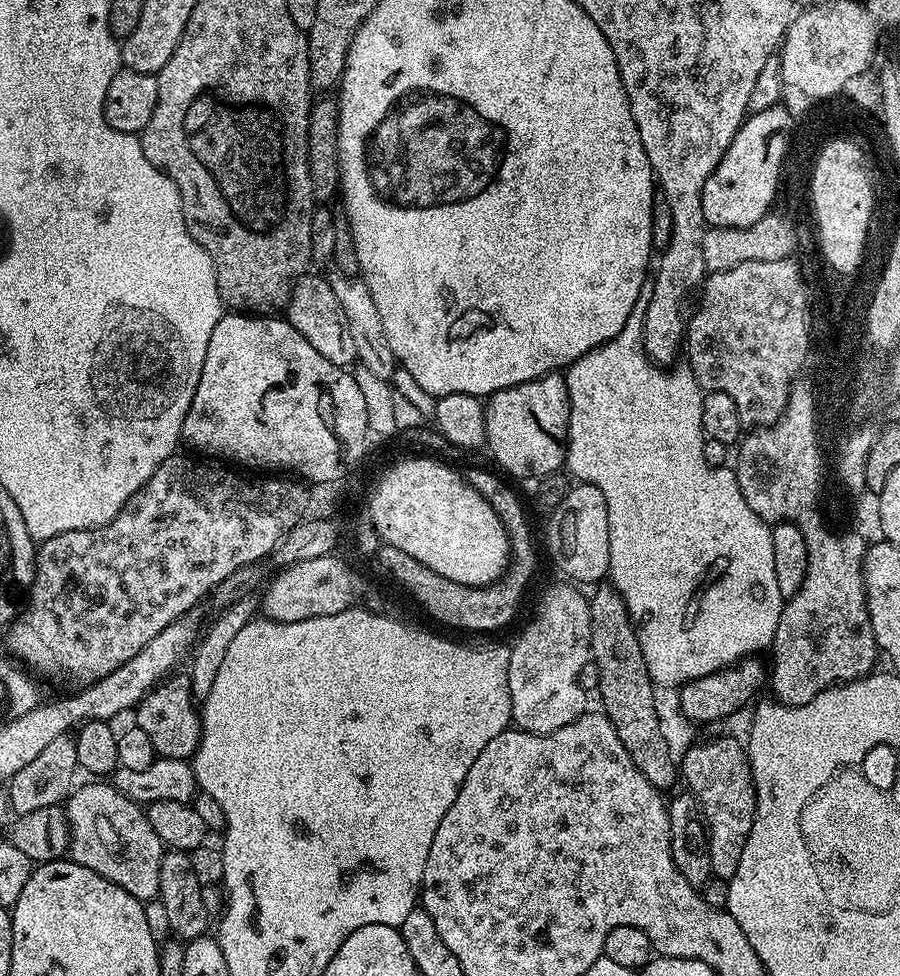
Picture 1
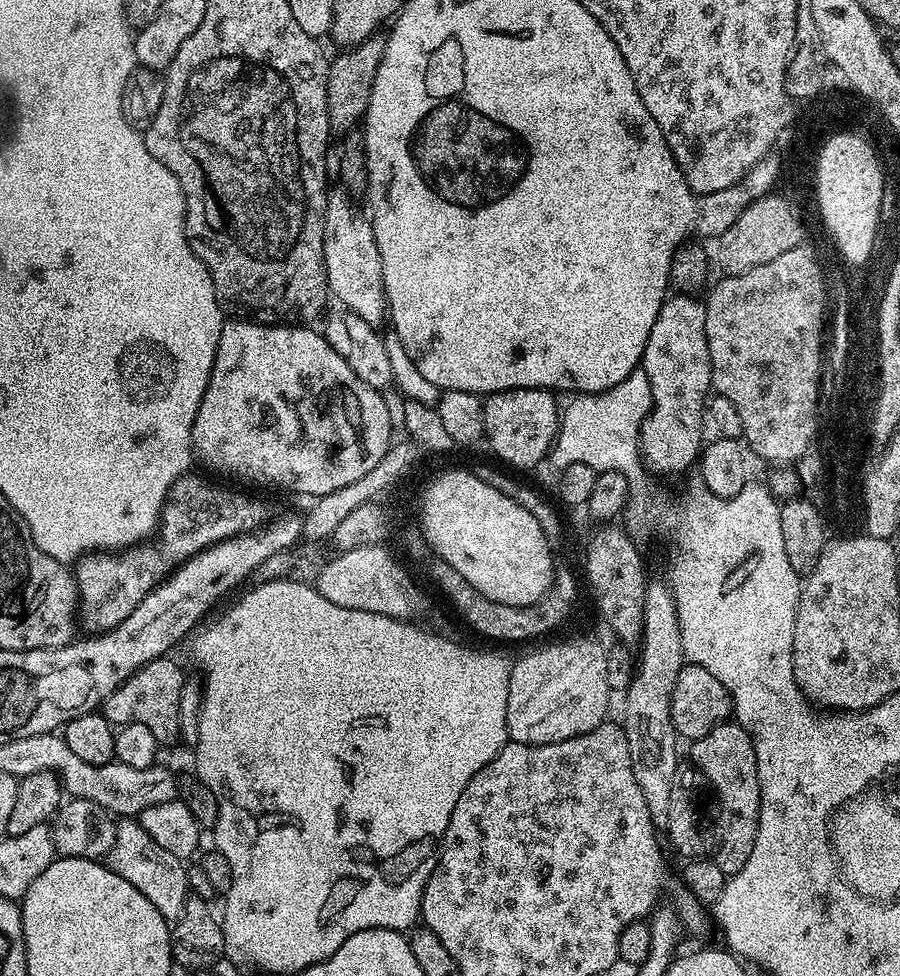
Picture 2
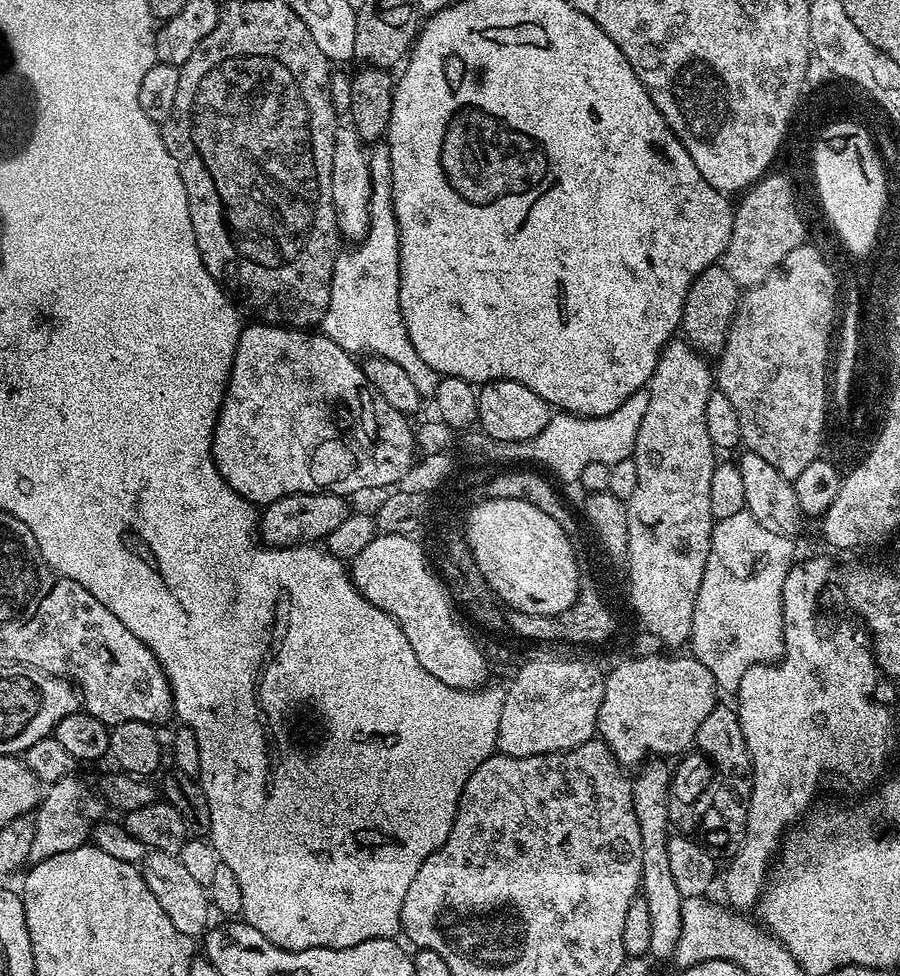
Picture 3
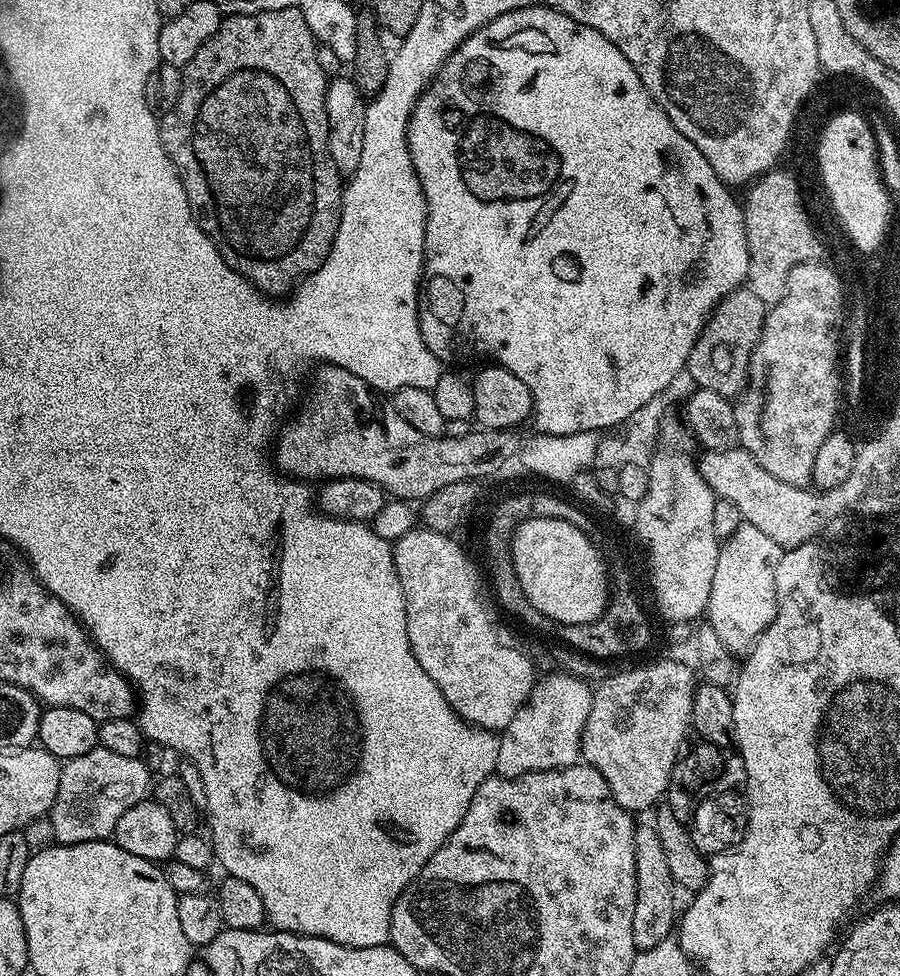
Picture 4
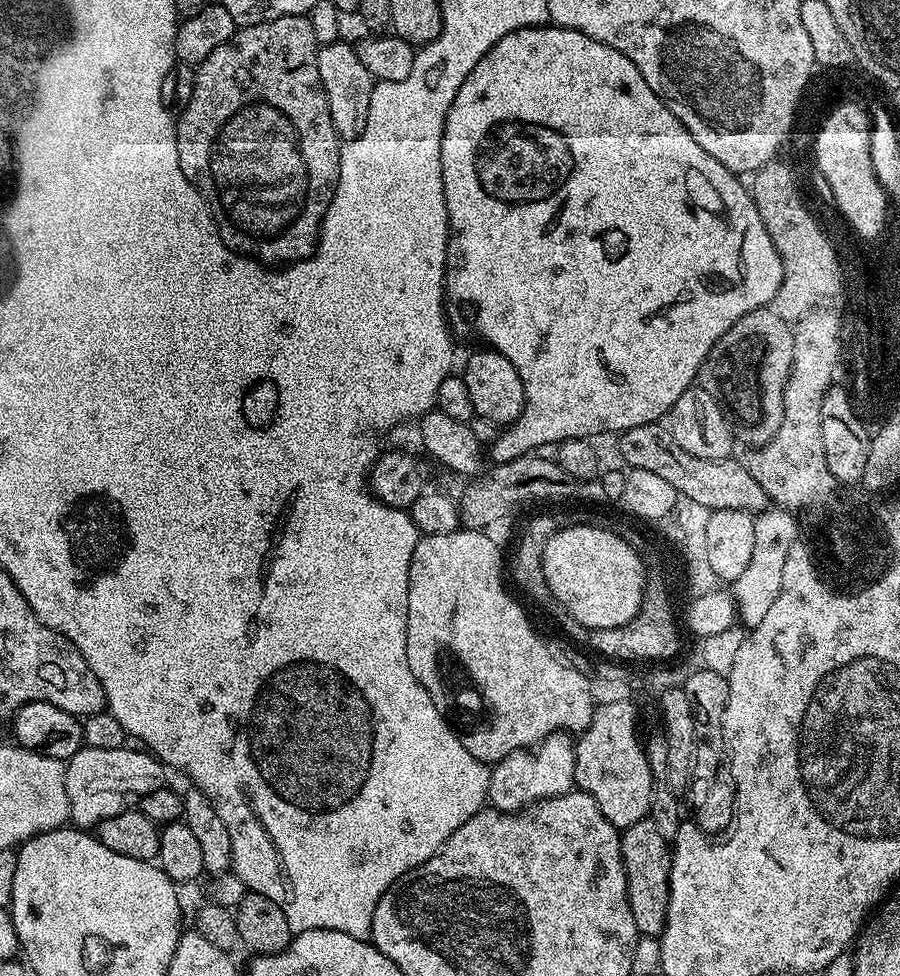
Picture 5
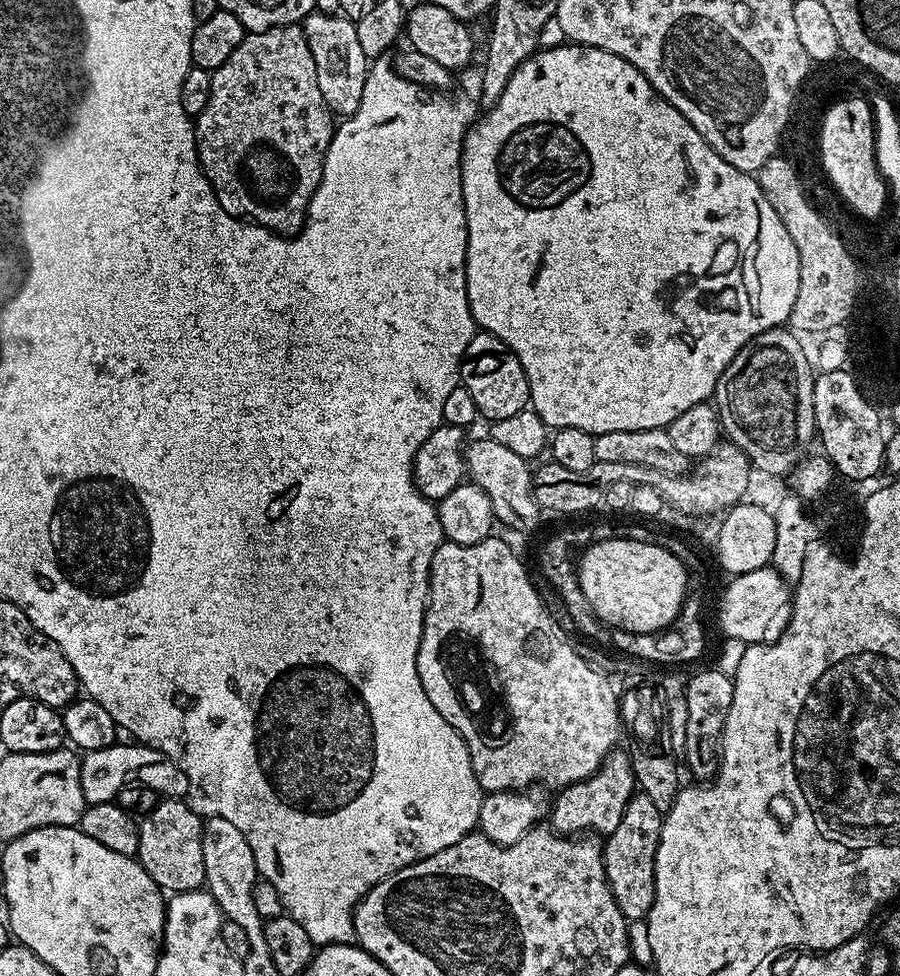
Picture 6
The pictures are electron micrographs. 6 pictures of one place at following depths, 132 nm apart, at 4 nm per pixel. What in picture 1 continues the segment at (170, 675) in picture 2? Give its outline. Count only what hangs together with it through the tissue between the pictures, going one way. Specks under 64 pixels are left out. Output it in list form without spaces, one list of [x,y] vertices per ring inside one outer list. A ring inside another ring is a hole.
[[[188,674],[173,675],[156,685],[134,709],[135,727],[144,731],[154,742],[157,757],[166,760],[191,761],[200,746],[202,716],[197,701],[193,699],[191,678]]]

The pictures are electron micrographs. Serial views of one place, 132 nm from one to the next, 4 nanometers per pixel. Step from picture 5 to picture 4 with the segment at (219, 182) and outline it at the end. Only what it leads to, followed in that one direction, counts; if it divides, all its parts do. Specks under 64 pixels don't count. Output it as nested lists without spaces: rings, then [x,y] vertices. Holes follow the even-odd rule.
[[[299,7],[241,16],[225,15],[221,19],[220,29],[200,47],[198,54],[194,54],[194,58],[190,58],[190,62],[184,65],[177,104],[160,120],[162,146],[180,175],[180,181],[186,190],[188,206],[192,209],[198,226],[202,226],[204,233],[216,243],[216,249],[230,267],[238,270],[238,274],[242,274],[242,278],[249,280],[258,291],[273,298],[287,297],[304,277],[318,270],[322,262],[326,262],[340,221],[342,173],[334,166],[328,149],[326,90],[330,80],[325,76],[322,66],[318,66],[317,47],[318,41],[313,36],[310,26],[306,26],[306,18]]]

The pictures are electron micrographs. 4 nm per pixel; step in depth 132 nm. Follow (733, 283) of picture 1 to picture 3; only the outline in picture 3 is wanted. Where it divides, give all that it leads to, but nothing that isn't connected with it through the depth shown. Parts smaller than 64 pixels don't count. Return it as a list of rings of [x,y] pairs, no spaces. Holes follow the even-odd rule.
[[[800,248],[800,252],[793,252],[785,261],[783,271],[777,275],[768,275],[760,284],[747,289],[740,297],[740,305],[736,308],[736,315],[733,316],[731,324],[728,326],[728,335],[724,338],[724,348],[718,355],[720,365],[714,368],[714,384],[726,398],[734,405],[734,410],[738,413],[738,423],[742,426],[742,444],[745,449],[758,458],[766,458],[770,466],[774,466],[786,479],[795,482],[798,474],[810,466],[821,455],[820,443],[826,440],[826,417],[830,409],[830,356],[828,360],[828,343],[834,340],[834,325],[829,321],[832,315],[832,276],[828,276],[828,268],[820,264],[820,256],[812,252],[812,248]]]

